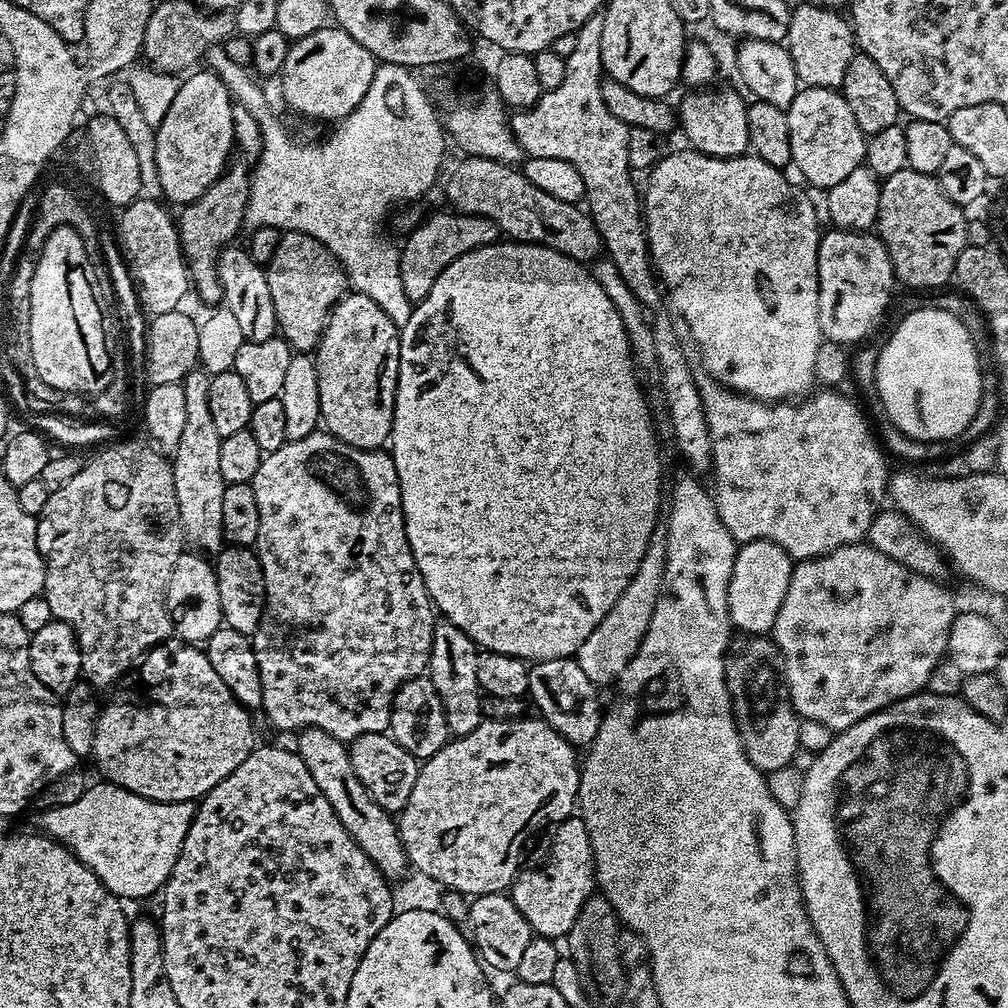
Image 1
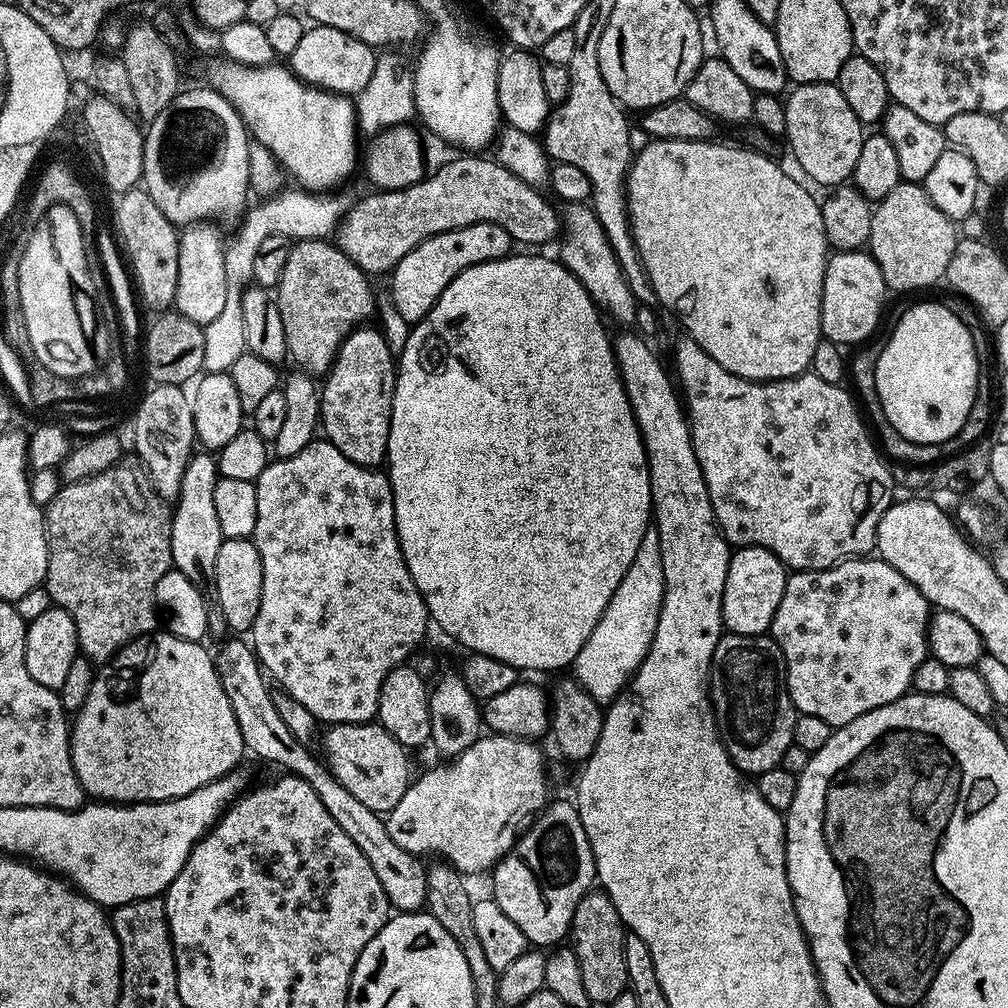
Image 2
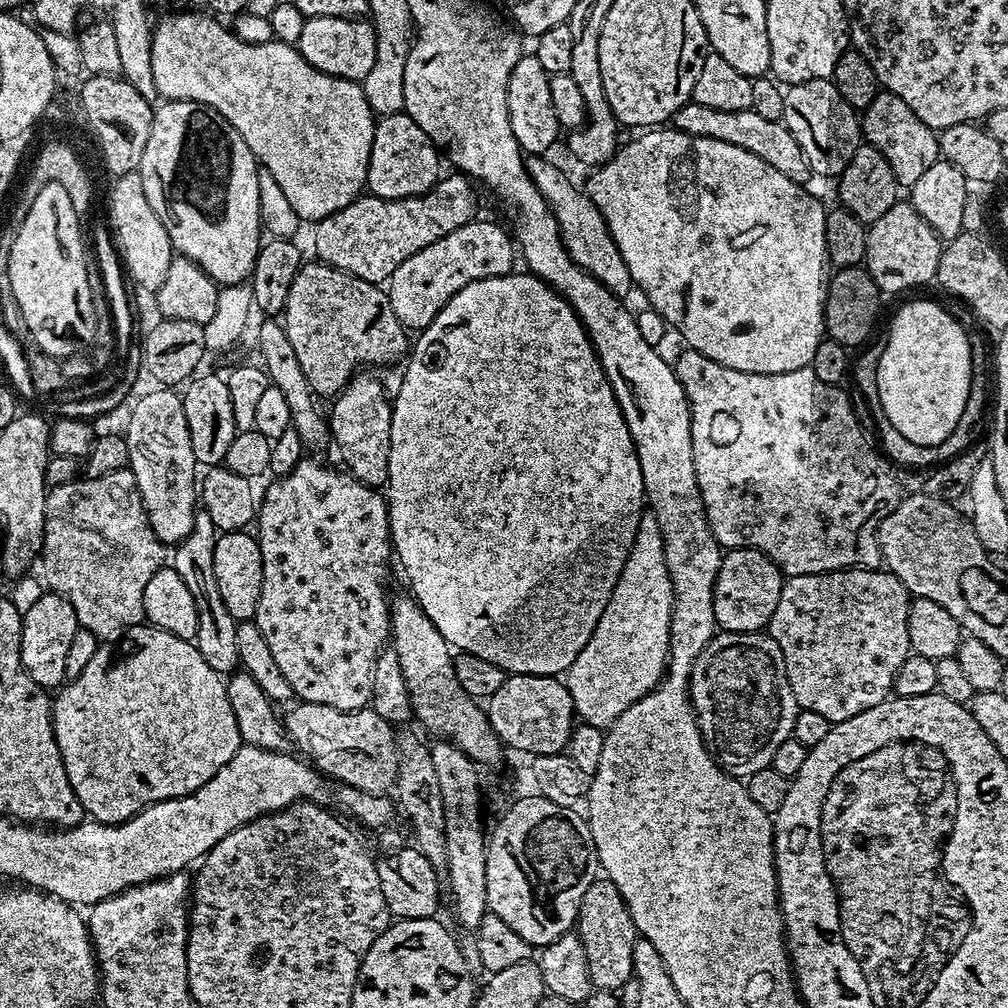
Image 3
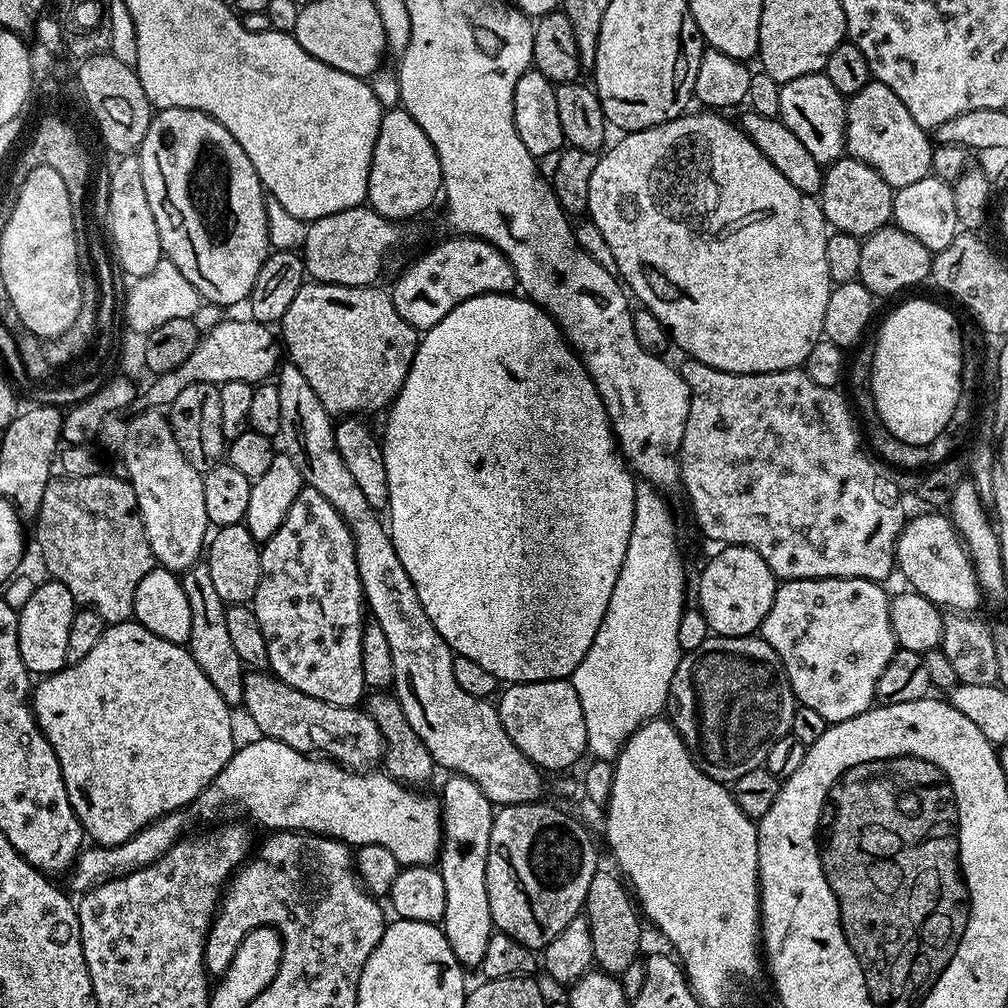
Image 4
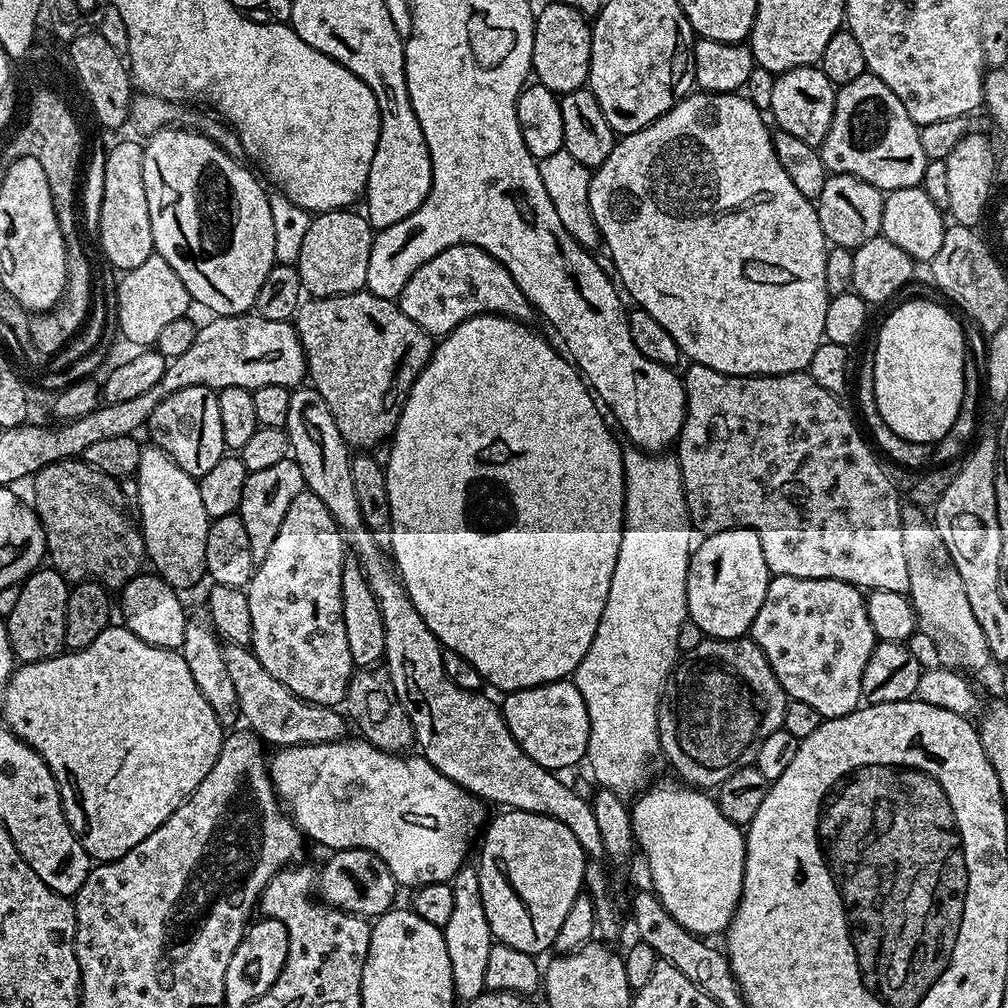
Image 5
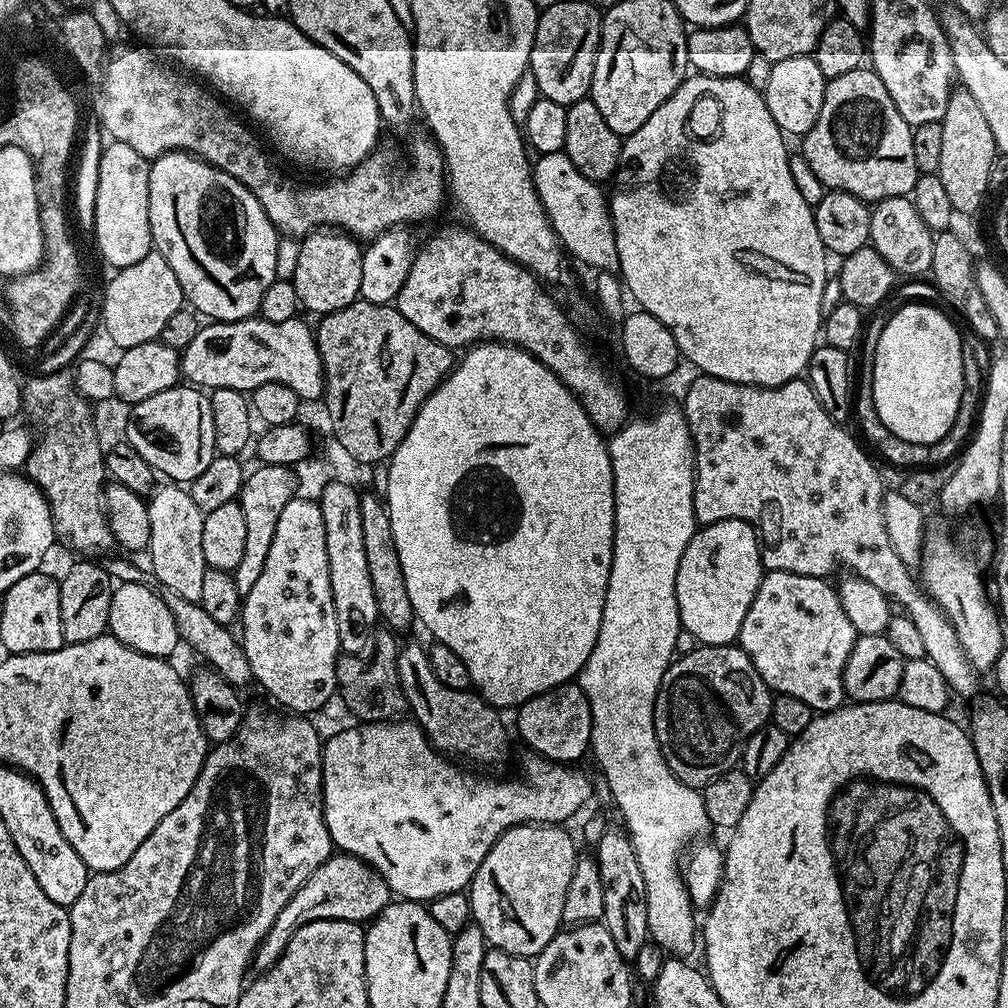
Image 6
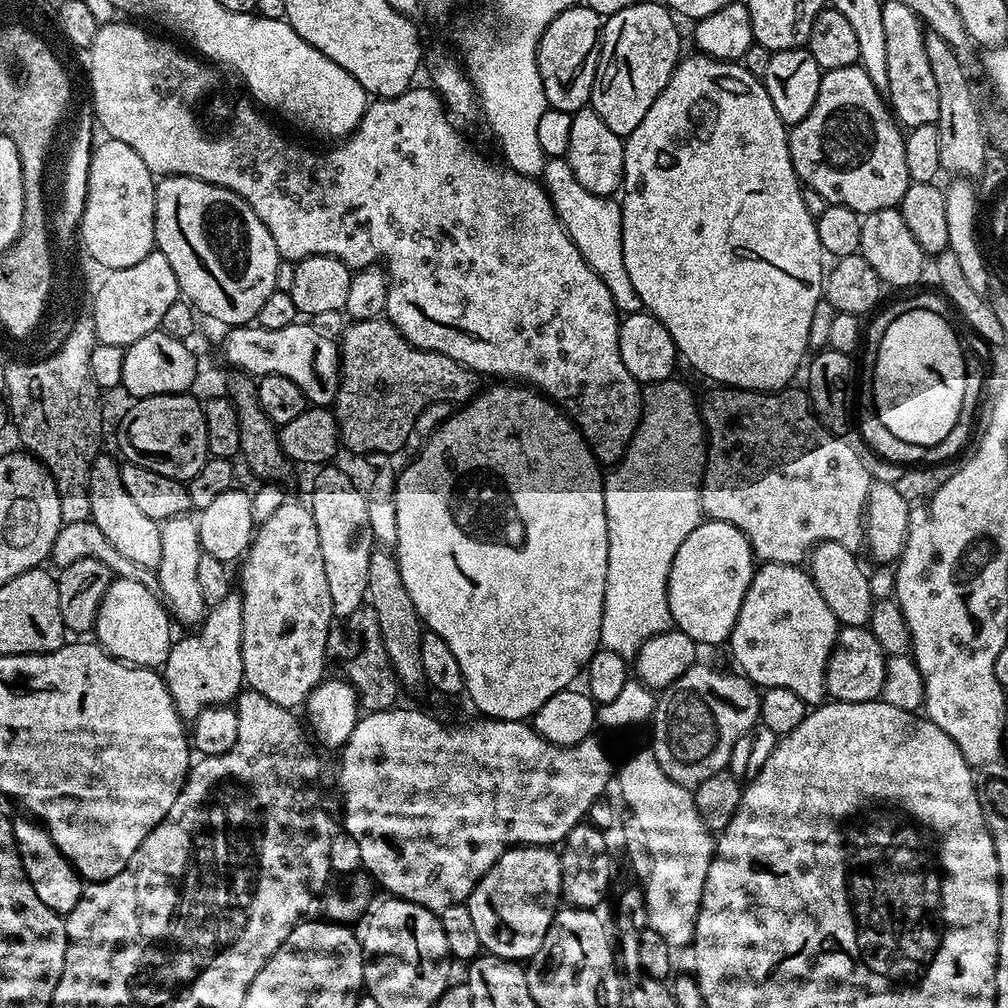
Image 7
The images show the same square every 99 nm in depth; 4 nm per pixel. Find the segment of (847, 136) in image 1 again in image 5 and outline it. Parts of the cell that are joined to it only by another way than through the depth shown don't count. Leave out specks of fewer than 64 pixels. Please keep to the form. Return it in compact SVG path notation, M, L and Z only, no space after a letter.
M819 66L795 68L776 76L774 95L770 98L770 116L775 127L786 134L794 134L799 141L809 143L819 149L830 130L830 122L834 118L834 102L837 85L826 78Z

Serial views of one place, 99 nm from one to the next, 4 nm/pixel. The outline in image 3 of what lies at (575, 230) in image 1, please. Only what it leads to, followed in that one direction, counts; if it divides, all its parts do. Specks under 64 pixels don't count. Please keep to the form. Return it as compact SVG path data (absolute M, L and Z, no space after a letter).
M463 174L451 175L437 180L429 192L405 200L383 200L361 194L350 206L315 221L315 259L371 284L383 285L410 254L426 250L430 242L438 242L438 238L446 238L446 234L458 230L458 226L466 226L477 219L477 189L473 181Z

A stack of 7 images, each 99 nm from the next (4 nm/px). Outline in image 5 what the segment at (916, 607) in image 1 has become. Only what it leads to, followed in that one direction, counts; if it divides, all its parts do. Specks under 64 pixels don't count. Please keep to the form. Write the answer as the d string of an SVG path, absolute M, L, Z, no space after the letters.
M772 576L758 618L754 618L750 639L766 654L778 682L789 698L806 702L822 718L845 716L861 707L862 670L878 642L870 626L868 601L861 589L841 580L815 580L793 576Z

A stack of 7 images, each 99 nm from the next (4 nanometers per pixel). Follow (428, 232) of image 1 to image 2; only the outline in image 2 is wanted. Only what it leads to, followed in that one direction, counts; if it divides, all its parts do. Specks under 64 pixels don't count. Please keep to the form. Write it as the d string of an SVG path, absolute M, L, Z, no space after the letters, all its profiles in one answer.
M478 222L474 226L462 226L458 230L446 230L446 234L434 234L434 238L426 238L390 273L392 279L392 296L390 302L406 318L408 325L417 324L423 316L428 315L431 308L436 307L438 298L446 286L454 282L462 274L462 270L476 268L482 262L503 260L514 248L514 241L502 226L490 222Z

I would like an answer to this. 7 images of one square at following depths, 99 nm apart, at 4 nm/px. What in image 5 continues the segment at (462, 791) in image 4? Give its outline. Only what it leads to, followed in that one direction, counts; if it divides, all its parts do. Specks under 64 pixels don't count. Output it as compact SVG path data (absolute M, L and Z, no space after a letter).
M471 866L459 868L456 877L450 883L454 890L454 911L450 914L450 922L446 922L442 931L446 942L446 954L450 954L454 990L461 1001L467 1002L478 998L486 991L486 962L490 958L494 937L490 930L490 922L486 922L486 910L482 910L479 871Z

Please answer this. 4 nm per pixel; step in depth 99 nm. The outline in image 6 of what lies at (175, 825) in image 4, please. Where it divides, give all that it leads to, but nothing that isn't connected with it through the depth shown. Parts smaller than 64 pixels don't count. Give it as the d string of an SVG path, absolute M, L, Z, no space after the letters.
M397 718L391 722L360 722L357 728L344 728L332 737L323 741L324 765L322 778L324 779L324 821L326 830L330 830L333 845L341 853L356 856L365 860L382 878L386 878L388 889L401 900L415 900L430 902L442 894L463 892L471 885L474 874L478 874L478 866L482 866L482 858L490 854L490 846L498 842L498 838L506 830L519 824L559 824L563 825L588 800L592 788L588 785L588 776L579 772L579 767L561 764L554 760L546 760L542 756L528 754L520 764L520 780L495 780L492 776L475 776L467 767L459 763L450 762L449 757L439 753L428 743L428 735L421 730L419 724L408 718Z

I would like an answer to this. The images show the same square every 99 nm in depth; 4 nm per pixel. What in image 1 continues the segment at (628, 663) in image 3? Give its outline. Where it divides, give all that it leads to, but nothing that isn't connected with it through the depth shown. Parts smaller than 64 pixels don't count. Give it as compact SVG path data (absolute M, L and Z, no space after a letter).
M657 522L650 534L646 554L642 554L638 570L630 578L626 590L622 590L618 602L614 602L614 606L610 606L610 614L606 614L606 618L602 618L602 622L598 622L598 626L590 634L590 638L586 638L586 642L582 642L582 646L576 652L574 659L580 664L586 677L590 678L590 682L597 686L608 683L611 685L619 680L622 670L626 670L630 658L634 658L638 646L642 646L642 638L650 626L650 618L654 614L654 606L658 602L660 587L664 581L667 533L667 523Z

